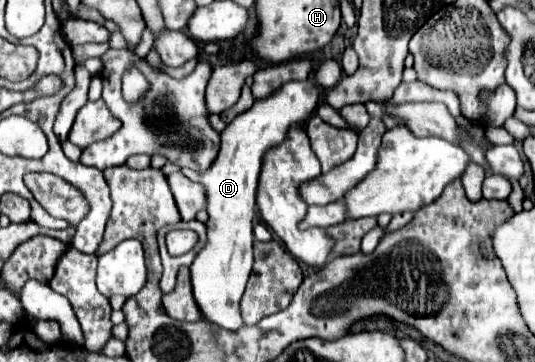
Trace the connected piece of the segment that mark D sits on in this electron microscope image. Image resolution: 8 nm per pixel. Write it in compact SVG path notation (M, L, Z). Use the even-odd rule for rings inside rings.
M308 78L302 82L286 82L270 96L260 98L254 106L242 114L238 114L226 130L220 134L220 154L214 160L214 166L206 170L206 174L188 174L184 168L182 172L194 180L202 182L208 194L208 244L196 256L192 270L192 290L194 298L200 304L200 312L204 320L214 322L226 330L240 330L242 316L240 316L240 298L246 288L250 270L252 270L252 226L256 218L256 190L258 178L262 170L264 154L270 148L276 148L284 142L292 124L304 124L310 114L316 110L320 100L318 84Z

